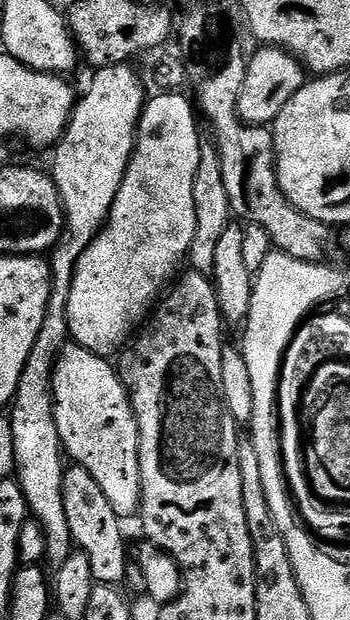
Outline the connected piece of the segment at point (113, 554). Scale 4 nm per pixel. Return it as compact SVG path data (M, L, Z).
M79 466L66 467L63 478L63 510L67 510L67 526L73 535L74 545L85 552L91 562L91 574L94 581L98 584L120 585L129 564L131 568L131 556L130 553L129 556L125 553L125 536L121 533L122 517L117 516L115 510L111 510L111 502L107 502L107 494L103 494L99 482L95 482L95 478L91 478L91 474L87 474L87 470Z

